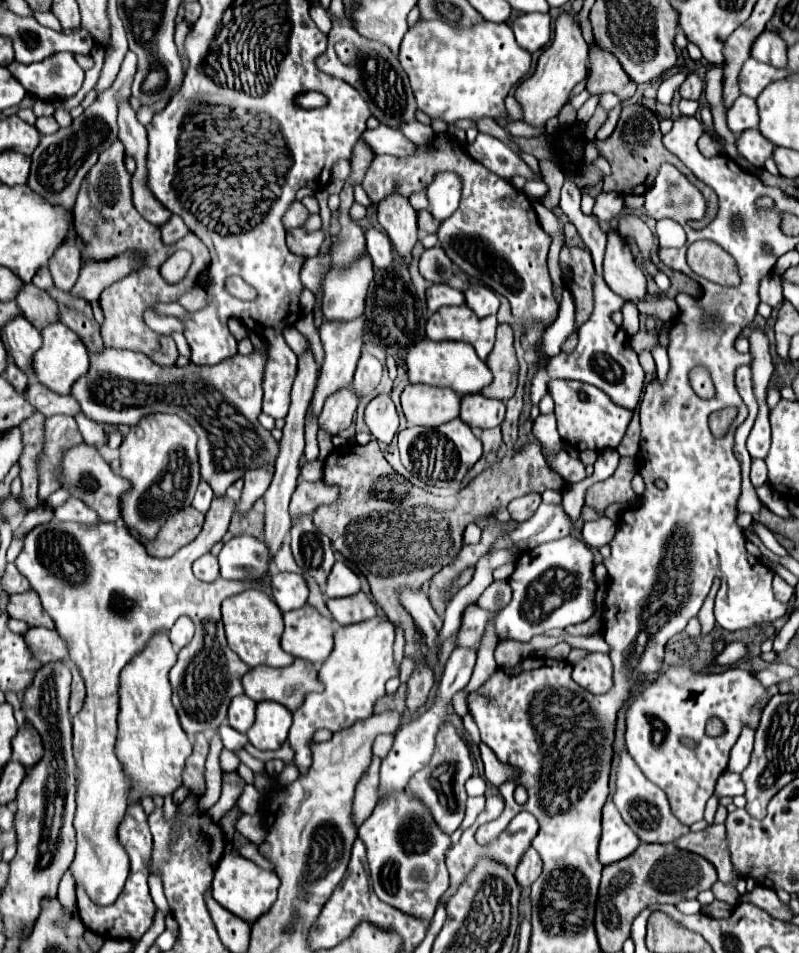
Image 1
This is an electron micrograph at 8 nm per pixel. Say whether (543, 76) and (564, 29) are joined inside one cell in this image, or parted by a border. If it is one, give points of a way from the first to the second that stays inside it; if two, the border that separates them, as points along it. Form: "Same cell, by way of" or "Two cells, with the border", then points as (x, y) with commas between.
Same cell, by way of (545, 76)

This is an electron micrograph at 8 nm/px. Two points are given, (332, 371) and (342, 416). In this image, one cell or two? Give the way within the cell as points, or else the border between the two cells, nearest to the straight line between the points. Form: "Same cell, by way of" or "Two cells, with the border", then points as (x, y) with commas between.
Two cells, with the border (318, 417), (329, 396), (343, 388), (351, 387)

